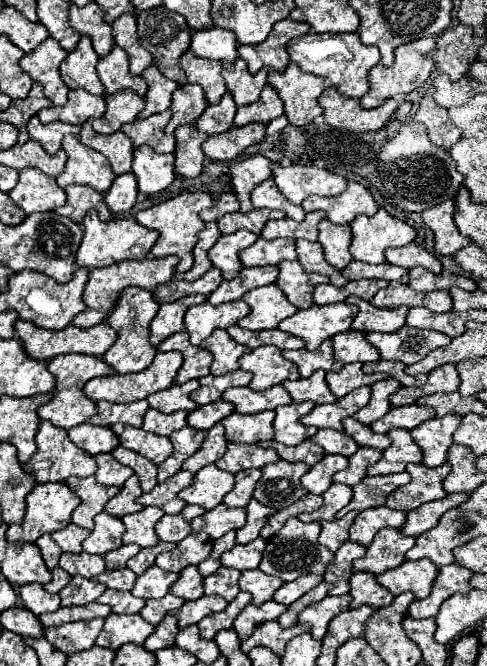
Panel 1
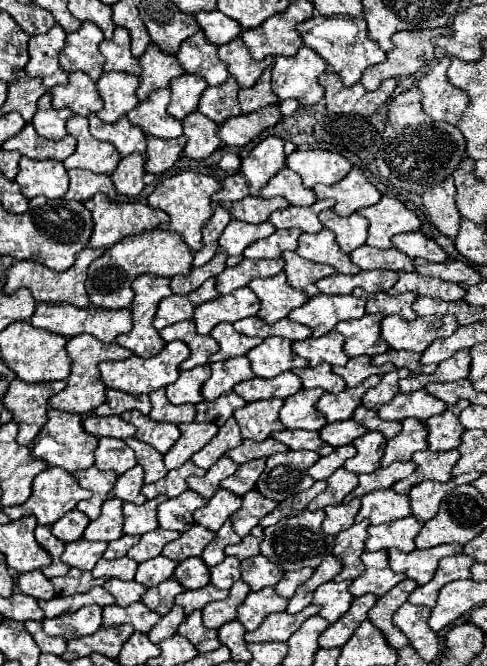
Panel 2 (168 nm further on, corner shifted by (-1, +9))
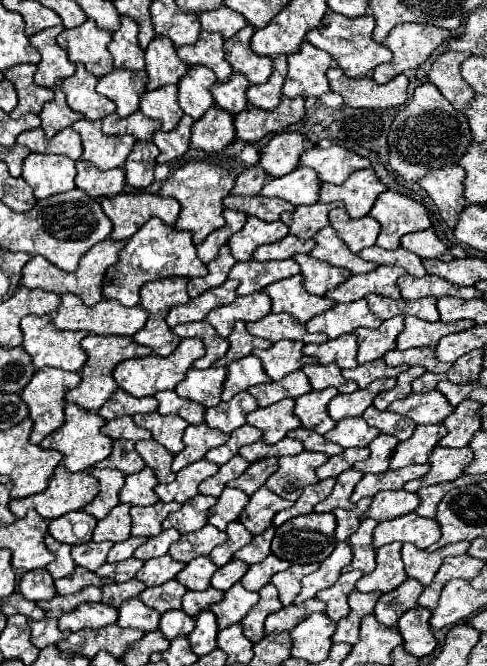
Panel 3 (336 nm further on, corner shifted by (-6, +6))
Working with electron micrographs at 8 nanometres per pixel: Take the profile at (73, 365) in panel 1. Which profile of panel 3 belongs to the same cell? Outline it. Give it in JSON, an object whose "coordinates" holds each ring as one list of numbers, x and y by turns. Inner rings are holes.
{"coordinates":[[86,336,80,346,86,350,88,360,80,372,82,380,76,388,68,390,66,394,66,402,78,404,84,410,100,410,102,404,112,396,112,392,118,388,116,380,114,380,114,368,118,362,128,360,128,358,142,358,142,356,150,356,152,350,148,346,138,346,134,344,134,340,130,336]]}

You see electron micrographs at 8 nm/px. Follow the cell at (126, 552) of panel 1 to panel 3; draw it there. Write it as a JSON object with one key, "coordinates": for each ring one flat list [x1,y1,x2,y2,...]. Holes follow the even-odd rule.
{"coordinates":[[130,536,128,540,124,542,118,542,112,546,112,550,108,552,108,562,120,562,120,560,126,560,134,554,134,550,138,546,142,546,146,542,146,538,136,538,136,536]]}

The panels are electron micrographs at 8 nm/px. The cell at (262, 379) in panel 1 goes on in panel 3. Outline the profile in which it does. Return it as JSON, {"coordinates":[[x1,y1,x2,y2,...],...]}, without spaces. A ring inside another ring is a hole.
{"coordinates":[[280,340,272,344,268,350,254,350,252,354,258,356,266,368,266,374,272,380,282,380,290,372,300,370,306,364,317,364,315,357,302,356,304,342,292,342,292,340]]}

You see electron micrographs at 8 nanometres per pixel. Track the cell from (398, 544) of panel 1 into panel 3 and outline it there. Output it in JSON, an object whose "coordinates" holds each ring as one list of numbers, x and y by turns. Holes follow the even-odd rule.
{"coordinates":[[416,512,392,518,388,522,380,522,374,530,374,546,380,548,394,540,410,542,416,548,430,548,440,538,440,526,434,518,422,518]]}

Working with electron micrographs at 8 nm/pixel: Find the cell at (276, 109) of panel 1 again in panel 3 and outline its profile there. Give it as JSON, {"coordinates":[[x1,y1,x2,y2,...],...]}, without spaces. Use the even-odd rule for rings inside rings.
{"coordinates":[[276,56,272,60,272,76,268,78,268,82,248,88,248,102,256,108,262,108,262,110,276,108,280,102,280,96,282,96,280,90,282,90,286,72,288,72,286,56]]}

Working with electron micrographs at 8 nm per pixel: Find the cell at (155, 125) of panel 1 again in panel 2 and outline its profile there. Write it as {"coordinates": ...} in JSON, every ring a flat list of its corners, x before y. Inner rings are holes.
{"coordinates":[[157,89,145,101,141,101,133,111,127,113,129,123,141,127,147,135,177,139,181,137,181,121,167,115,167,105,171,101,169,89]]}

